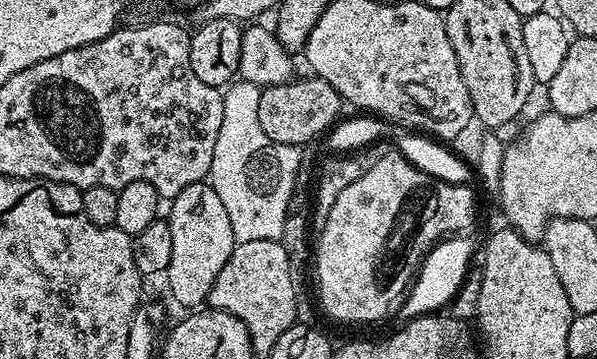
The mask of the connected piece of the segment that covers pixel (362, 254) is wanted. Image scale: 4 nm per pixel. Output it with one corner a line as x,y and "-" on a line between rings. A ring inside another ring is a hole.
396,150
379,159
370,170
362,174
356,182
350,182
346,190
342,190
330,209
325,224
318,230
318,237
314,240
314,268
316,264
316,280
320,283
320,300
324,308
336,320
349,320
352,324
364,324
367,320
380,320
405,295
406,289
413,283
418,269
425,256
432,251
434,245
453,234
464,234
468,227
476,220
476,196
471,192
468,184
451,184
450,182
436,180
428,173
415,168
410,161

